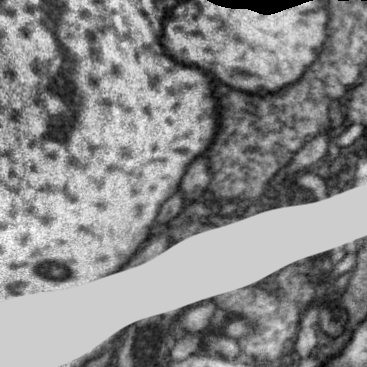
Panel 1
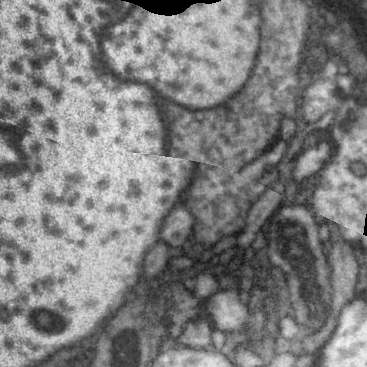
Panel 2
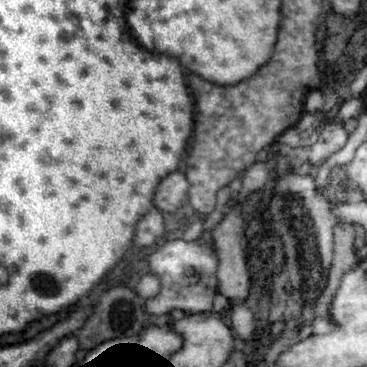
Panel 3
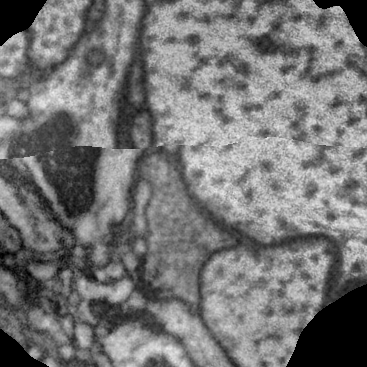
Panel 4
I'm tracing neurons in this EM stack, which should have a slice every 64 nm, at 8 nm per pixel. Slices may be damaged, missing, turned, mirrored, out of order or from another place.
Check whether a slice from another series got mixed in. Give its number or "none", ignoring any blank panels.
none

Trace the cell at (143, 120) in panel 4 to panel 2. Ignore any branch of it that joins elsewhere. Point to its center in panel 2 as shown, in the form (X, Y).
(176, 228)

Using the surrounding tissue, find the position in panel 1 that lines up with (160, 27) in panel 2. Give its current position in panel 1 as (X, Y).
(222, 13)

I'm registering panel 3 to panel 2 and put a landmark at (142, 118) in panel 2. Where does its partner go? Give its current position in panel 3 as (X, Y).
(168, 92)

